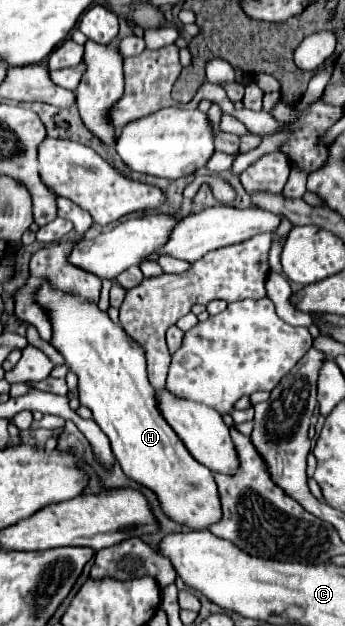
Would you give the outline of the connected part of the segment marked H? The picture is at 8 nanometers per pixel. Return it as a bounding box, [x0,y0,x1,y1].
[34,280,222,530]

